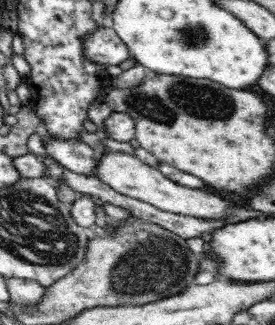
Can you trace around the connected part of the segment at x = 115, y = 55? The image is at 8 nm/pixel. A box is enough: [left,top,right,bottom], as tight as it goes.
[85,27,130,65]

